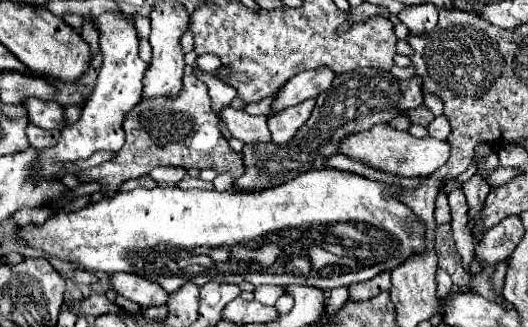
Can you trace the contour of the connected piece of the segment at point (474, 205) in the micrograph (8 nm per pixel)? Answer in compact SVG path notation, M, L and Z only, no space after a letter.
M471 176L471 180L467 180L463 184L463 192L467 196L467 202L469 202L469 220L477 220L479 212L483 210L485 206L485 198L489 194L489 184L485 180L481 180L481 176Z

